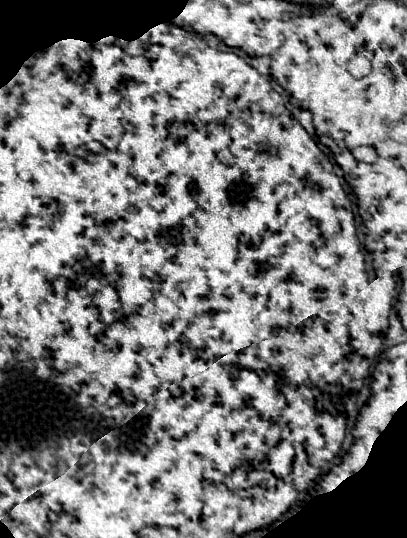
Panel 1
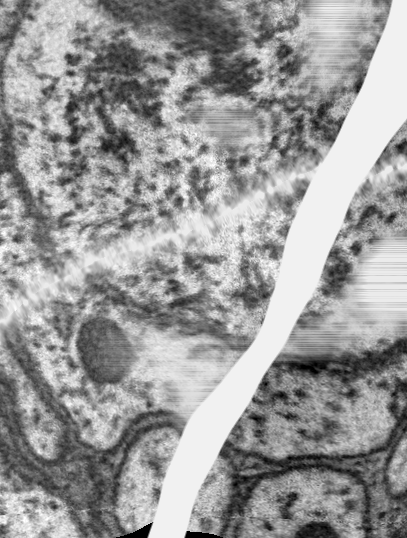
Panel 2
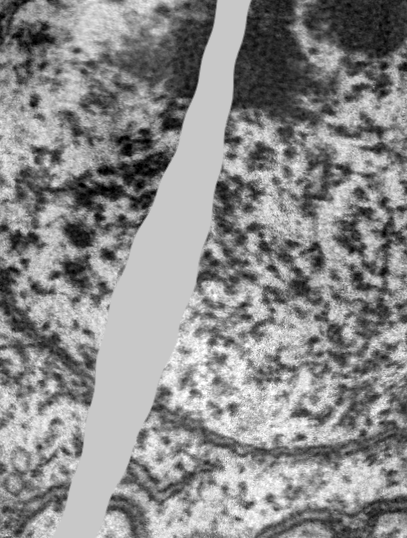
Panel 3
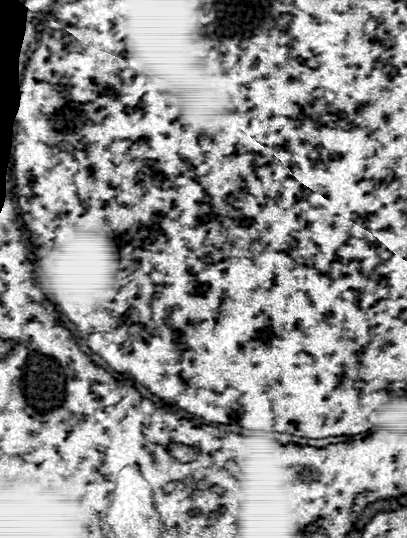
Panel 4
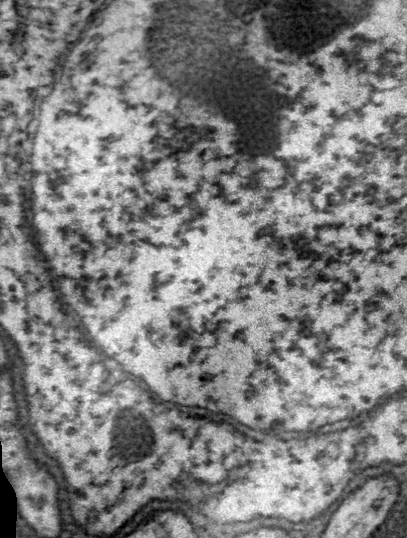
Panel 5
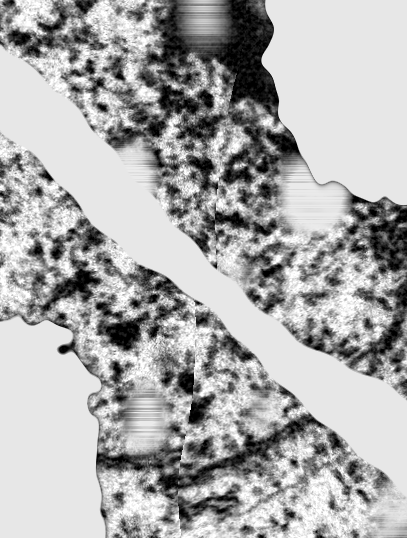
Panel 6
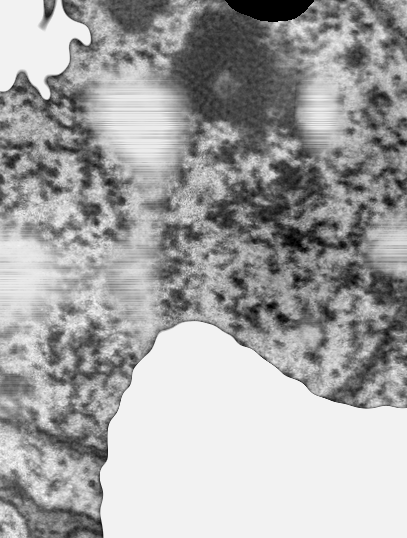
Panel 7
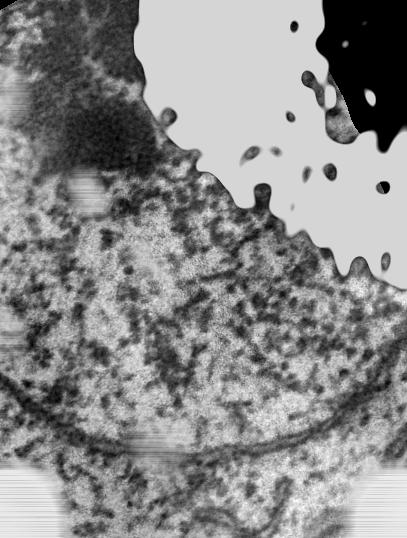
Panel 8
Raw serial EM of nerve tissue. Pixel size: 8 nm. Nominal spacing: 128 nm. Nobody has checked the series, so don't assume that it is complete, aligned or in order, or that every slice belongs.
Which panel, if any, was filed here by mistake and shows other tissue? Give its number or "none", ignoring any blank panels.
none

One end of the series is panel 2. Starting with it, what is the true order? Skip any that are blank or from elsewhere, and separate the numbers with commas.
2, 5, 8, 3, 7, 6, 1, 4

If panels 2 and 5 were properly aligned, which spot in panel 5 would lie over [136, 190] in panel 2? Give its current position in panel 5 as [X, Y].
[164, 250]

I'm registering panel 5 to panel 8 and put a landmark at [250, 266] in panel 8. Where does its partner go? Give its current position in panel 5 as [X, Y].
[304, 268]

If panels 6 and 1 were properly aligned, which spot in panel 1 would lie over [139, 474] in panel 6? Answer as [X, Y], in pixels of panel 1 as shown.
[308, 114]

